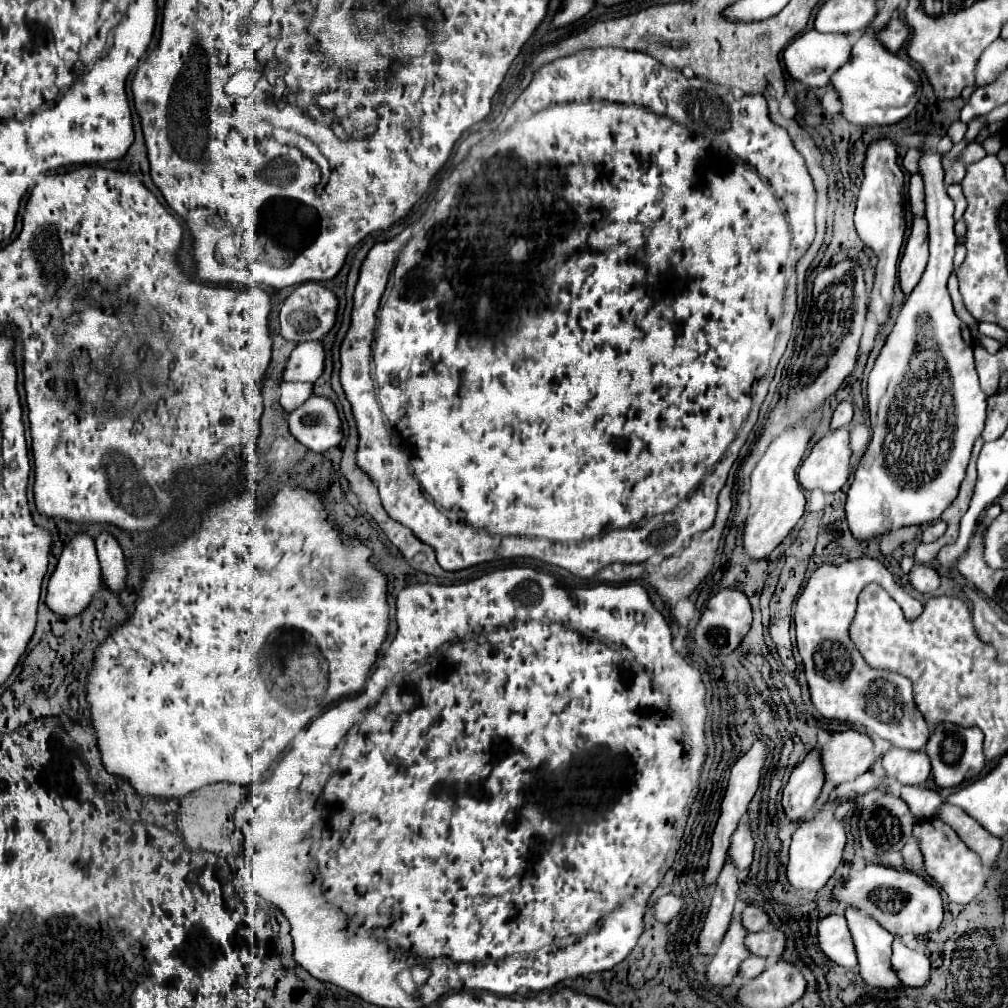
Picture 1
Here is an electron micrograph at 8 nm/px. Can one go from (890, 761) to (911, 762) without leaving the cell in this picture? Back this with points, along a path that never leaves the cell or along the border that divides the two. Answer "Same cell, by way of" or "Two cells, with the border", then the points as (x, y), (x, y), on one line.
Same cell, by way of (900, 762)

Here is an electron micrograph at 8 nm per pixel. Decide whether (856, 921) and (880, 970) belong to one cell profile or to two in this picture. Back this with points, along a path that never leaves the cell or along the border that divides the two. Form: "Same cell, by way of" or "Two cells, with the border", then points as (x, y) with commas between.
Same cell, by way of (868, 949)

